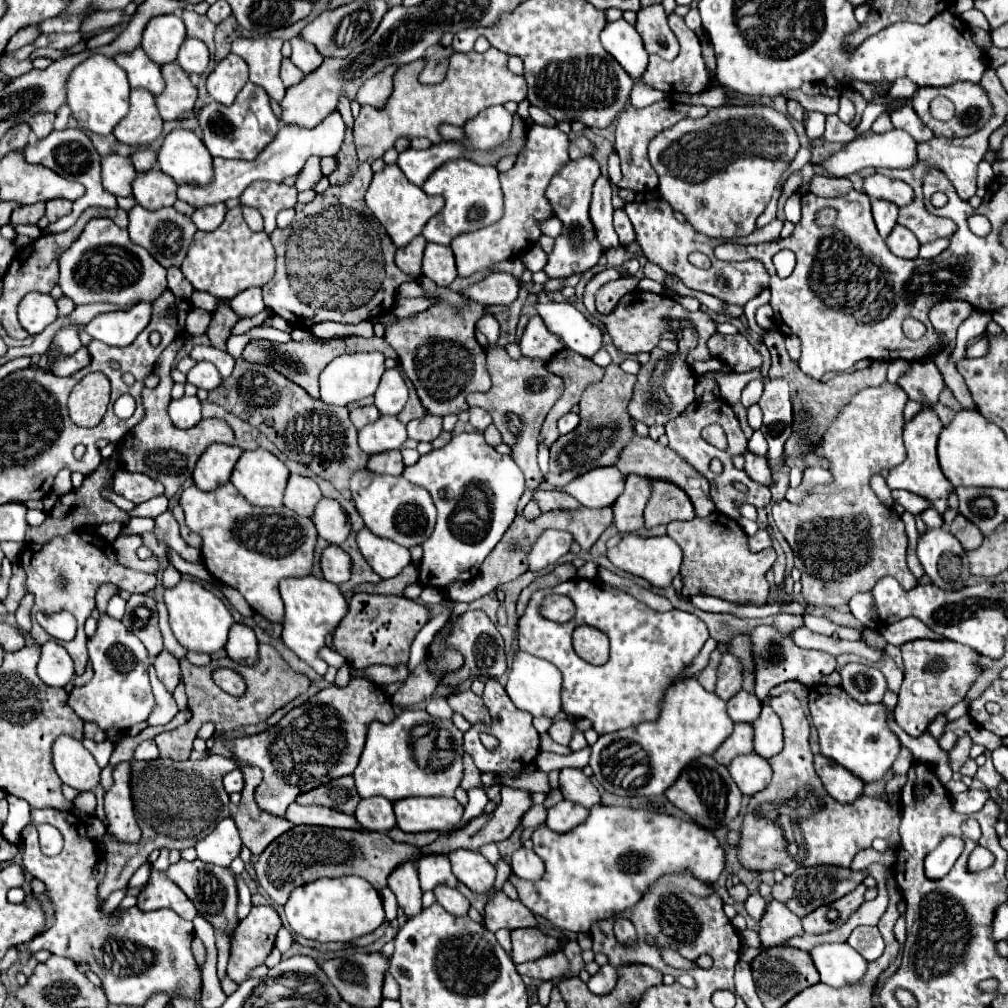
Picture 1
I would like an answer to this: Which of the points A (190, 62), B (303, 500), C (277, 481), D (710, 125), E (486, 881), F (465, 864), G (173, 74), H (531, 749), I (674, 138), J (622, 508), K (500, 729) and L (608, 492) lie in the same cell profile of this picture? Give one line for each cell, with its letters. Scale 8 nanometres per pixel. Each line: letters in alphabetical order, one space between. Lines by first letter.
A
B
C
D I
E F
G
H K
J
L

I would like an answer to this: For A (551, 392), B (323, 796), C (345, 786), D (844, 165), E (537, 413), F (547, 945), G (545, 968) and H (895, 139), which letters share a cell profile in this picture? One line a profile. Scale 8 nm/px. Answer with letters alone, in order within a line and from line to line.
A E
B C
D H
F
G

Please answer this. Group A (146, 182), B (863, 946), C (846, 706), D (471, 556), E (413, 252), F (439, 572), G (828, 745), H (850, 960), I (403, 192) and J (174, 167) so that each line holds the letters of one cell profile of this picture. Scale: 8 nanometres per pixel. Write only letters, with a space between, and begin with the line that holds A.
A
B
C G
D F
E
H
I
J

